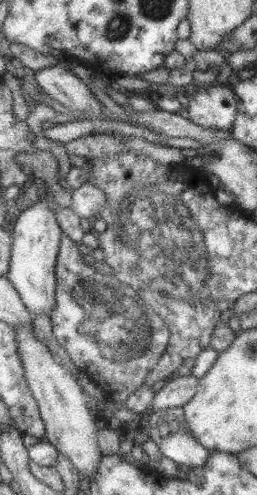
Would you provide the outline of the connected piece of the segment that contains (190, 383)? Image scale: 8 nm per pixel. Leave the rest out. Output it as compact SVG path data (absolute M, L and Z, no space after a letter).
M191 374L188 376L174 375L168 378L165 380L165 385L154 393L152 411L182 407L193 397L197 384L198 377Z

